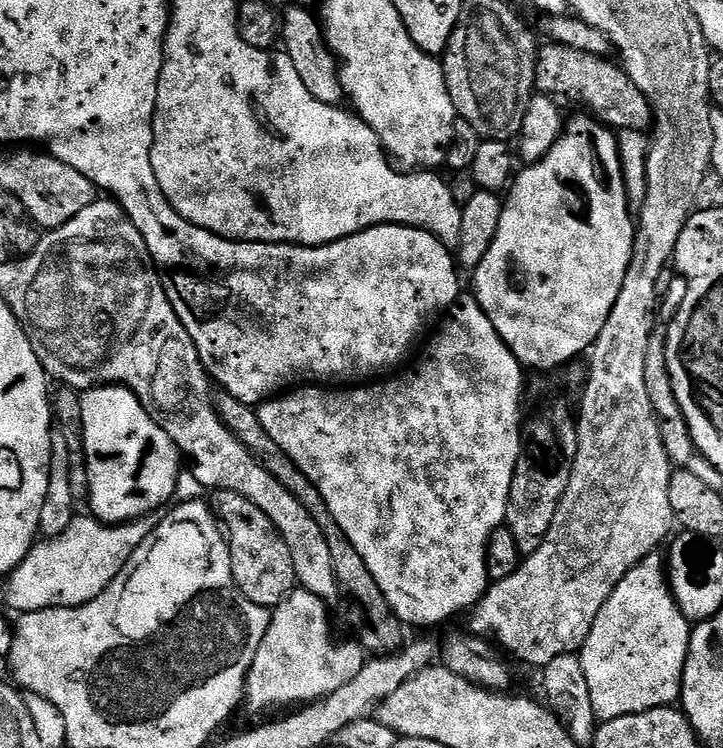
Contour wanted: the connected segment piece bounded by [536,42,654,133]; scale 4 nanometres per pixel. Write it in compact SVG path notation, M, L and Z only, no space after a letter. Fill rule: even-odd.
M548 42L544 45L536 54L536 92L539 95L553 98L564 96L565 105L585 104L591 115L613 130L647 133L653 127L654 117L647 98L629 80L619 63L611 64L608 58L562 44Z

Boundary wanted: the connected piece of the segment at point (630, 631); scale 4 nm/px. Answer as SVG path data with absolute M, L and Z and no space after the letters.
M653 554L645 560L638 561L626 574L626 578L622 578L622 582L618 582L614 594L610 594L610 598L606 598L606 606L602 606L602 610L598 610L598 618L594 618L590 634L586 638L586 642L580 647L578 655L582 662L582 670L586 670L586 682L590 686L590 703L594 705L594 714L597 721L603 722L629 716L630 714L638 714L646 710L672 706L680 699L680 688L684 684L684 667L688 657L688 644L692 640L692 628L688 617L684 615L684 611L680 609L675 596L672 595L670 580L666 575L665 561L663 564L658 557L659 555Z

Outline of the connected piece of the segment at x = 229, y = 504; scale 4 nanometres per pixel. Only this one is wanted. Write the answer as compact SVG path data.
M216 490L211 496L210 507L228 542L234 582L250 602L269 610L275 609L298 587L290 546L286 546L274 522L270 522L254 502L242 498L242 494Z

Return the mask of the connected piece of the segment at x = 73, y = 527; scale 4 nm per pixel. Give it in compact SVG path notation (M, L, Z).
M91 514L77 515L60 536L44 538L33 544L30 554L26 554L19 566L8 573L5 602L16 614L47 608L81 608L98 598L98 594L118 578L134 550L146 542L157 523L157 517L152 514L125 524L103 524Z

